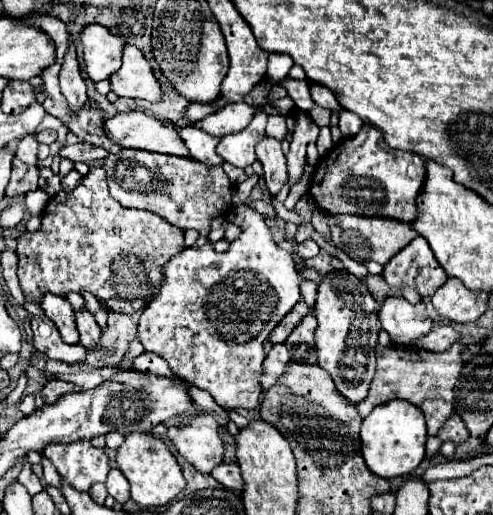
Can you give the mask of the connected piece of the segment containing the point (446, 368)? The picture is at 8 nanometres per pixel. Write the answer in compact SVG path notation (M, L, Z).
M456 342L452 344L446 352L428 352L428 350L418 350L414 346L376 346L376 358L378 358L378 366L376 366L376 374L374 380L370 384L368 396L358 402L358 412L362 418L366 418L374 406L384 404L388 400L394 398L402 398L408 400L412 404L416 404L424 416L426 416L426 426L428 426L428 434L438 434L438 430L444 426L446 420L452 418L454 414L454 384L462 372L462 350L464 344Z

